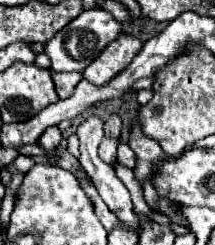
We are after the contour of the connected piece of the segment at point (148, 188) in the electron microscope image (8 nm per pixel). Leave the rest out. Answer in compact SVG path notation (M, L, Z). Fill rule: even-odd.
M146 179L144 180L142 183L141 183L141 186L143 188L143 191L144 191L144 198L145 198L145 201L147 202L147 204L149 206L153 206L154 209L153 211L155 213L159 213L159 211L157 210L156 206L157 206L157 202L159 200L159 196L156 191L156 189L153 187L151 181L149 179Z

